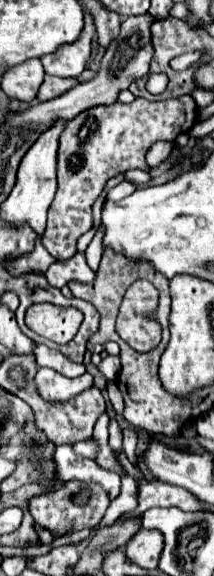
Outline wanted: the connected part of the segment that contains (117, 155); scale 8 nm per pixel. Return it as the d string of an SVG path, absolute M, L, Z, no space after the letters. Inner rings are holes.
M124 89L112 105L96 105L78 113L68 121L60 135L58 149L58 191L48 209L48 227L42 235L42 245L56 259L70 259L76 253L76 241L92 229L92 203L102 193L110 177L122 175L128 169L150 173L144 155L156 141L174 141L180 133L188 133L198 121L198 105L190 95L168 101L142 101ZM128 103L128 105L126 105ZM148 107L148 109L146 109Z

